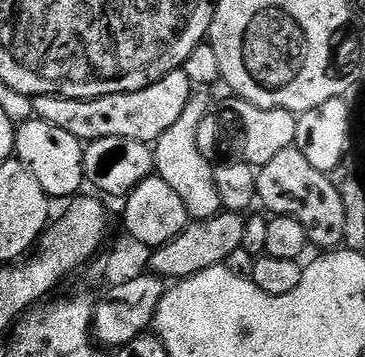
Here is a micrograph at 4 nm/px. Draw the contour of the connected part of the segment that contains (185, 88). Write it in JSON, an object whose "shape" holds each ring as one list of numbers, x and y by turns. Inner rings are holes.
{"shape":[[179,69,135,92,119,92,98,98,59,98,56,94,39,96,33,99,33,117,71,132,71,136,86,144,107,136,123,136,123,140,155,144,159,136,163,136,163,132,183,116,183,108,187,108,194,93,191,80,187,80,184,69]]}

